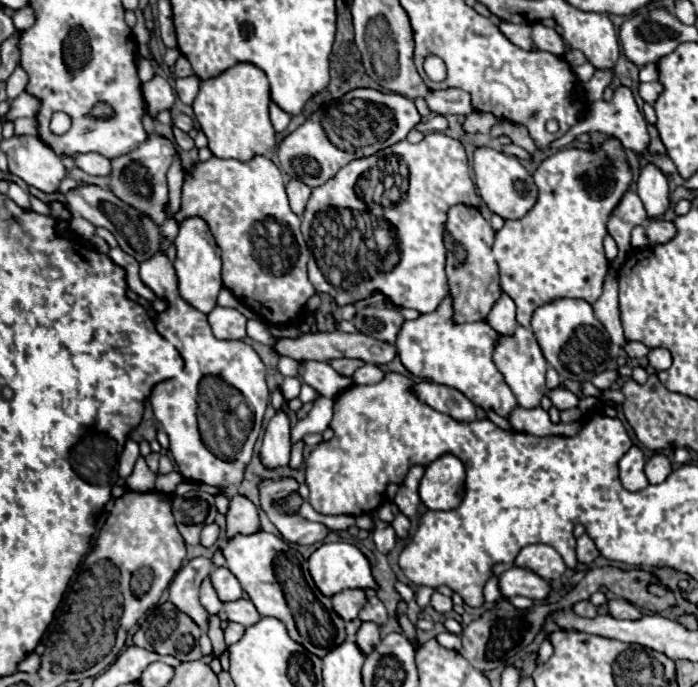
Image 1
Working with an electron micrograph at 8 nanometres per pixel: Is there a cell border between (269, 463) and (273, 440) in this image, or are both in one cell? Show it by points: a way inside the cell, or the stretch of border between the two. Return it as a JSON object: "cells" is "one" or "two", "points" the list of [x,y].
{"cells":"one","points":[[271,451]]}

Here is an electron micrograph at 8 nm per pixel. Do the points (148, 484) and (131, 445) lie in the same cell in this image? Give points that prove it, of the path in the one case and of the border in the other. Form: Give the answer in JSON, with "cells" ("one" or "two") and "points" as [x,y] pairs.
{"cells":"two","points":[[126,478],[128,478],[128,475],[132,474],[132,471],[134,470],[134,465],[136,464],[136,459],[138,459],[139,456],[141,456]]}

